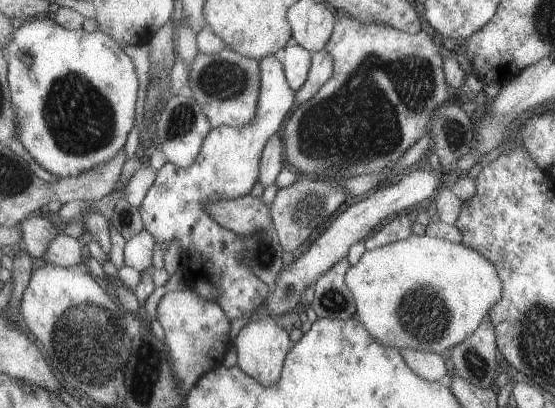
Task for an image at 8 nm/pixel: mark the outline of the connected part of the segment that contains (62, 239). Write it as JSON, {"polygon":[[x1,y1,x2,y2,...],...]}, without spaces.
{"polygon":[[59,233,49,245,46,255,39,263,54,264,60,267,72,267,83,262,84,242]]}

